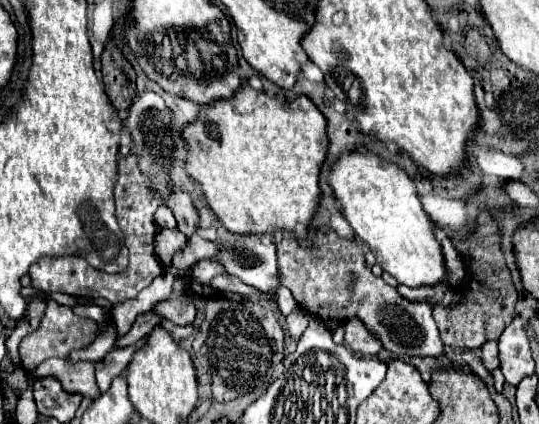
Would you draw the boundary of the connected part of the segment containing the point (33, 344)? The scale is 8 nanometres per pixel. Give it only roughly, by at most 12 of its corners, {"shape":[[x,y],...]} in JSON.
{"shape":[[49,299],[39,329],[21,339],[21,365],[65,359],[91,345],[95,321]]}

